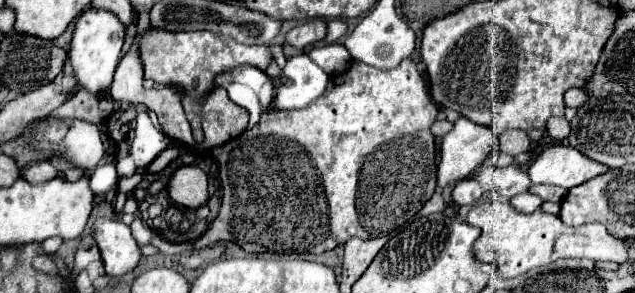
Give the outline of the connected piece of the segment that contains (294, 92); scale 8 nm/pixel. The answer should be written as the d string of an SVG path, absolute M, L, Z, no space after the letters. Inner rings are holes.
M308 53L290 57L282 71L282 83L276 89L276 109L300 109L316 101L328 85L328 75L308 57Z

